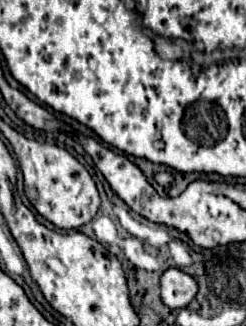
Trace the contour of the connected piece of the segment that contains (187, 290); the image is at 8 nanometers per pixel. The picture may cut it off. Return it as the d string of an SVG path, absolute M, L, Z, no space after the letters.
M169 268L167 272L163 272L161 276L161 300L175 310L187 308L197 296L197 282L193 276L177 270L177 268Z

